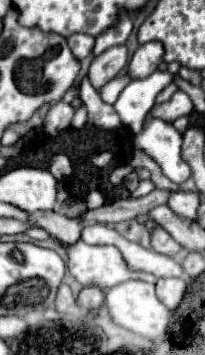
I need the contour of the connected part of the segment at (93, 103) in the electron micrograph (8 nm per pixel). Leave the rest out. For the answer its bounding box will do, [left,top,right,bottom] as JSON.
[80,76,122,130]

